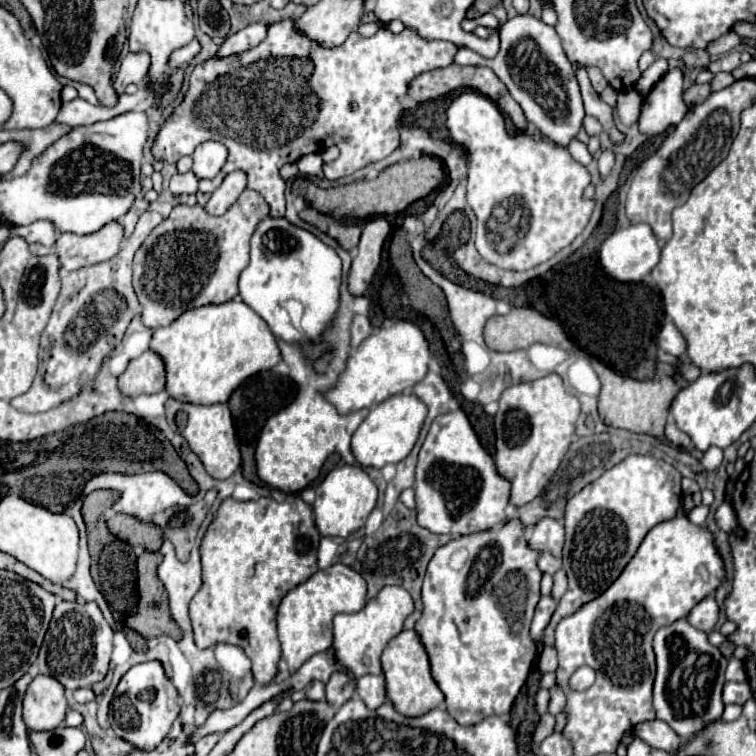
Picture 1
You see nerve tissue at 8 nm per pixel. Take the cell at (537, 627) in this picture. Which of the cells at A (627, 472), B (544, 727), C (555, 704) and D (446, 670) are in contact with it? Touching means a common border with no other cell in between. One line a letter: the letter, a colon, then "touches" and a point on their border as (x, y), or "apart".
A: touches (548, 622)
B: apart
C: apart
D: touches (531, 622)

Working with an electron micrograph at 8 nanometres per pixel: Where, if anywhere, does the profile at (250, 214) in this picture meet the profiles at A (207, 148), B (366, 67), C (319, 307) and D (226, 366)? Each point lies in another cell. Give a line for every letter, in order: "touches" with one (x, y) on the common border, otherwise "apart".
A: apart
B: touches (262, 197)
C: touches (249, 254)
D: touches (195, 307)

